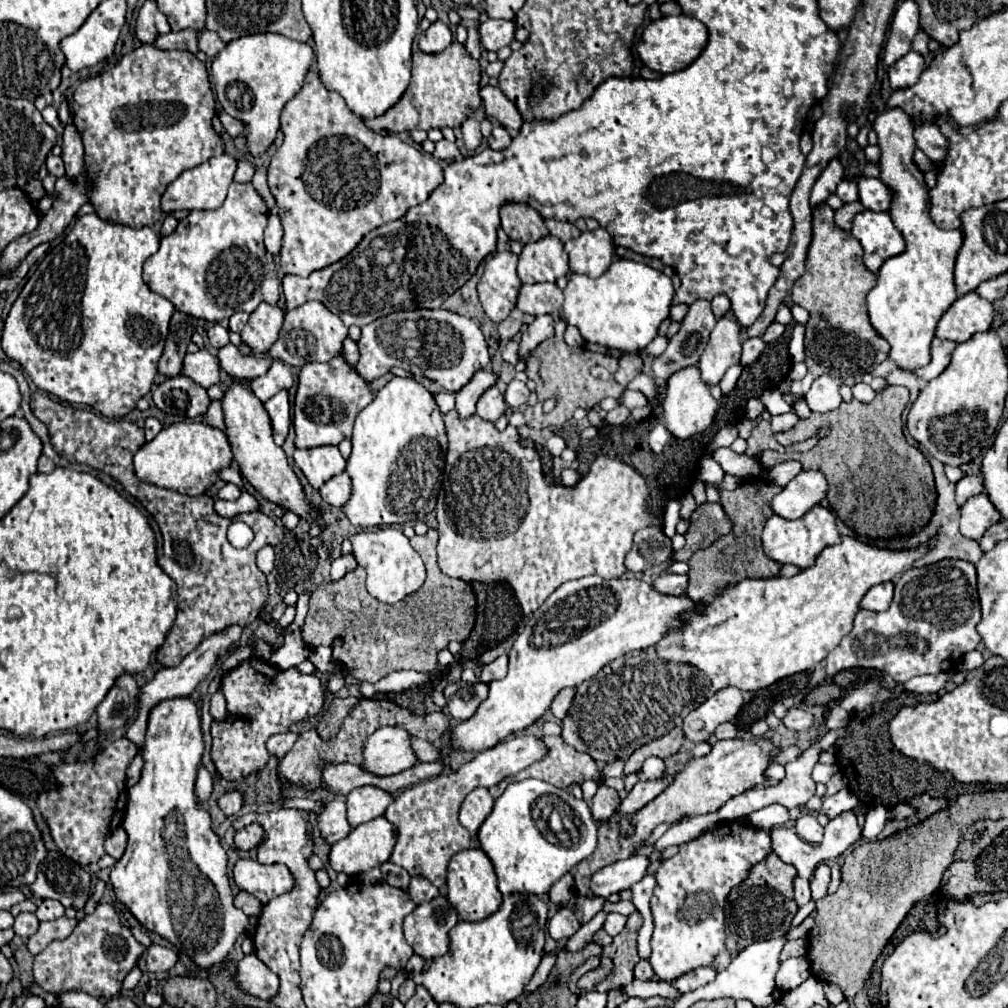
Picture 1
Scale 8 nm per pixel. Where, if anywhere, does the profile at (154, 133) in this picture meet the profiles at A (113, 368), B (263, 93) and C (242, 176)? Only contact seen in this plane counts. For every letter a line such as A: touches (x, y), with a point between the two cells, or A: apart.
A: touches (122, 223)
B: touches (211, 85)
C: apart

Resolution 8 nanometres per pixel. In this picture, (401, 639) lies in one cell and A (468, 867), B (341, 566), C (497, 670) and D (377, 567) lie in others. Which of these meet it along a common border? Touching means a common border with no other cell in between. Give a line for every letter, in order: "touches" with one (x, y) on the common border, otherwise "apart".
A: apart
B: touches (343, 575)
C: apart
D: touches (408, 594)

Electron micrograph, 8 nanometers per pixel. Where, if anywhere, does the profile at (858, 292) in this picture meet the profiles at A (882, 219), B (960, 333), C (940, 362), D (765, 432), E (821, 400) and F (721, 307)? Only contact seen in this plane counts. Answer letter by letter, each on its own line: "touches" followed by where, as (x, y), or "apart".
A: touches (862, 254)
B: apart
C: apart
D: apart
E: touches (819, 376)
F: apart

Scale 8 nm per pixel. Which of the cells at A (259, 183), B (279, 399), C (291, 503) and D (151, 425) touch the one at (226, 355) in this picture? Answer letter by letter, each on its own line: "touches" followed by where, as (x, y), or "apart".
A: apart
B: apart
C: touches (241, 377)
D: apart

